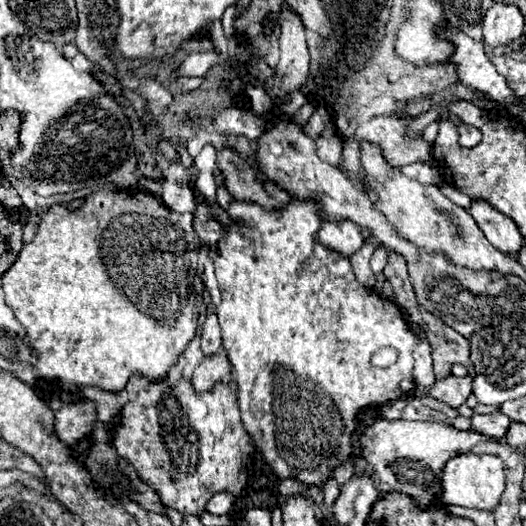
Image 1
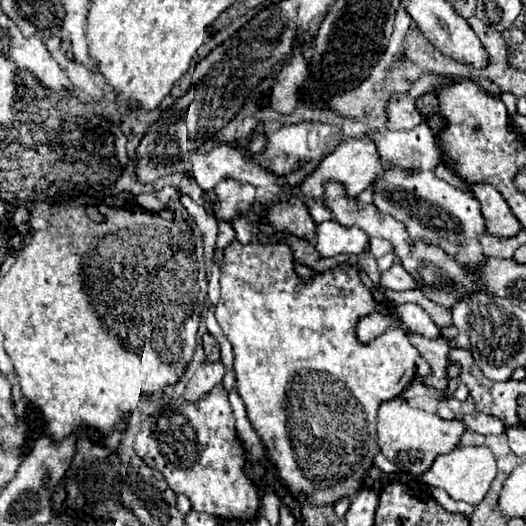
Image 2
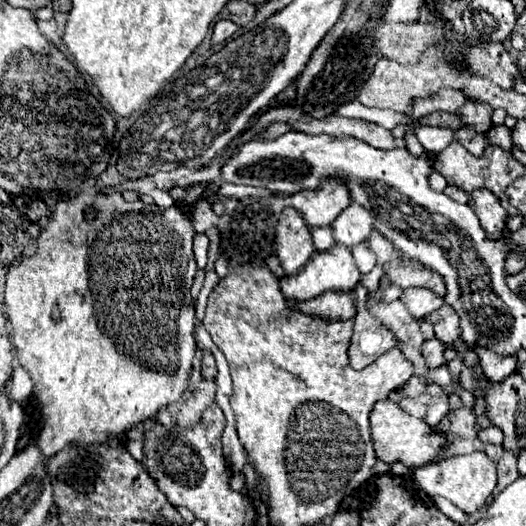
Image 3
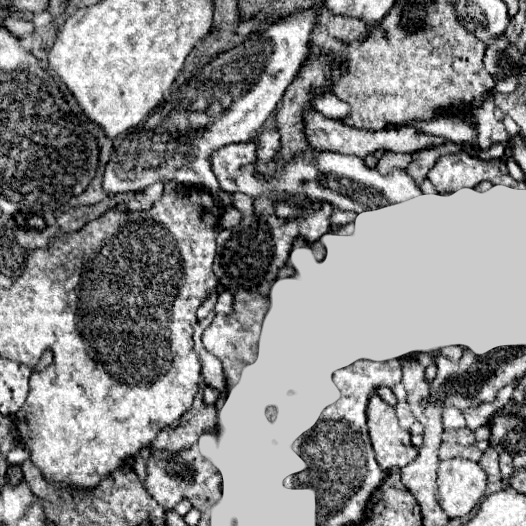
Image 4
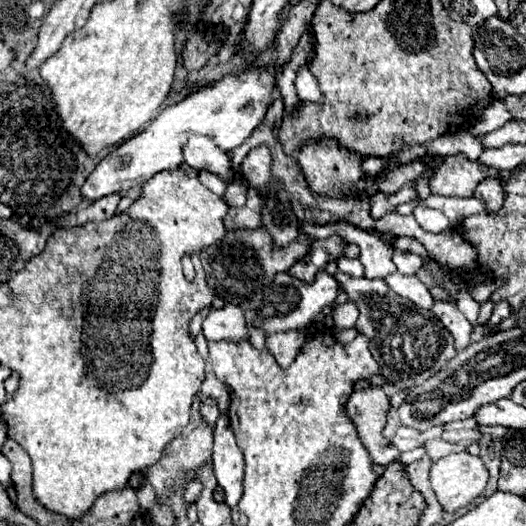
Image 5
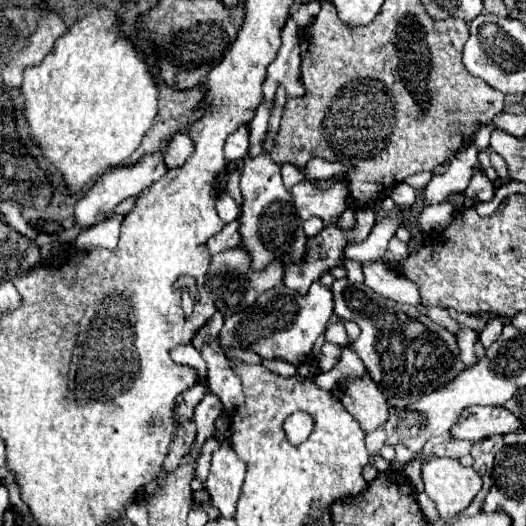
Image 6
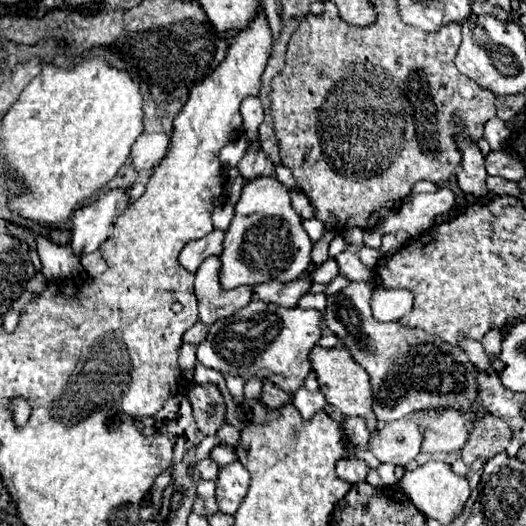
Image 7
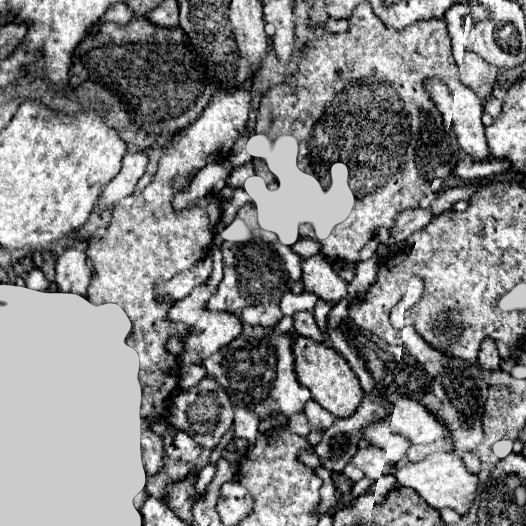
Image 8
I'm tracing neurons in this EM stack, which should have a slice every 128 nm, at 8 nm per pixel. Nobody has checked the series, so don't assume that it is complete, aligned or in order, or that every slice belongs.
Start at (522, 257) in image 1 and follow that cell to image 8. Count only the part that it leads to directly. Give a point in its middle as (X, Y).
(489, 359)

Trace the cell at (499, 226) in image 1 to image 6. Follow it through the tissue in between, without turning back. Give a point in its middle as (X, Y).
(480, 189)

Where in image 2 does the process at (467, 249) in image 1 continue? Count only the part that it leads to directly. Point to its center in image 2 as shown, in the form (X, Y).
(493, 246)

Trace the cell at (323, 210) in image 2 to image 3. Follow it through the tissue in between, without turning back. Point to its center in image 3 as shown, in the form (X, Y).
(323, 238)

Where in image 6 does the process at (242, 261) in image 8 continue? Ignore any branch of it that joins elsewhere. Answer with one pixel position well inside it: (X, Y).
(271, 228)

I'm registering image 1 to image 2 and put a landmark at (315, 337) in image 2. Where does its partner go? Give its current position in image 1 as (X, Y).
(307, 350)

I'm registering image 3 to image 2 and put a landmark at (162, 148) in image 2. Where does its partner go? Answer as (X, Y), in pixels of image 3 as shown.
(158, 136)

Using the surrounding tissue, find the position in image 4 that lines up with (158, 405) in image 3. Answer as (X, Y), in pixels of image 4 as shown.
(157, 412)

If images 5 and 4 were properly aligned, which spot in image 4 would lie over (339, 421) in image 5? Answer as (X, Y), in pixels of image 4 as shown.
(342, 422)

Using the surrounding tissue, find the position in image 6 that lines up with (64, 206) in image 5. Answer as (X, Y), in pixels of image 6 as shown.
(70, 209)

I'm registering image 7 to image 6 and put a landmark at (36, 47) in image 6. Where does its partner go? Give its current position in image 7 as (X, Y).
(40, 48)

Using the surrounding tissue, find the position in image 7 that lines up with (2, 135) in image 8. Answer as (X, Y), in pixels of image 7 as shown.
(8, 125)

